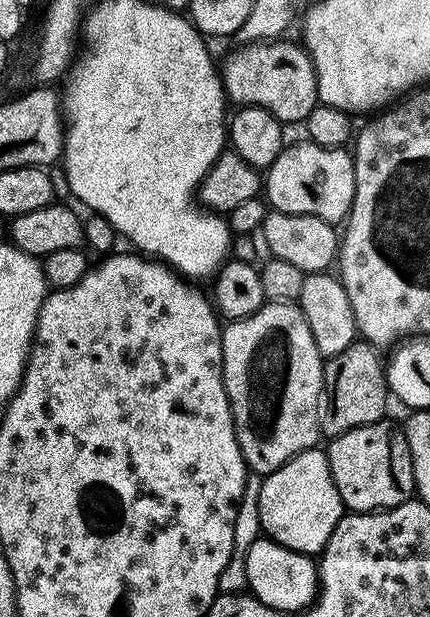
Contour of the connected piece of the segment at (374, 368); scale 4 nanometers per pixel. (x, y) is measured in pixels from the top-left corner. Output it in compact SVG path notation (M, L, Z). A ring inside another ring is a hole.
M358 339L347 347L347 351L339 351L339 355L328 358L324 362L325 374L321 384L321 432L332 439L351 431L355 427L363 427L367 423L375 423L386 416L385 408L391 402L389 382L385 379L386 366L378 350L364 339Z

